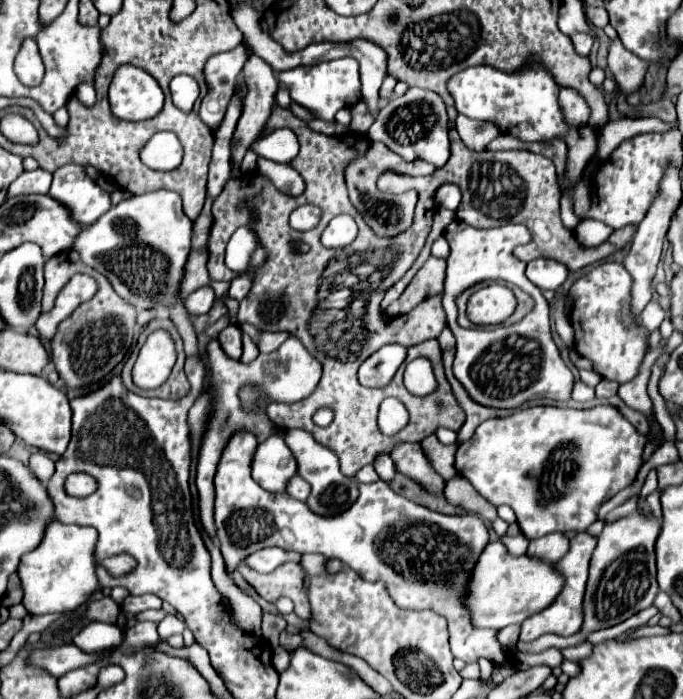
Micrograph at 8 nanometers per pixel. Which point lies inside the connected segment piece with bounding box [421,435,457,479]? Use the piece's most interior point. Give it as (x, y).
(442, 456)

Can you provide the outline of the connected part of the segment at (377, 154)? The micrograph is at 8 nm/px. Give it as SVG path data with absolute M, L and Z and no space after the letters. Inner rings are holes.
M371 143L369 151L365 157L355 159L347 171L345 171L345 179L347 179L347 189L349 189L349 199L351 203L359 209L359 213L365 217L367 225L377 233L377 235L399 235L401 231L405 231L411 223L413 223L413 209L415 205L397 205L389 201L387 193L381 193L375 185L379 173L383 171L397 171L397 173L409 173L409 175L429 175L435 171L435 165L429 165L425 161L413 161L413 163L405 163L403 157L399 157L397 153L391 153L391 149L387 149L387 145L383 143Z

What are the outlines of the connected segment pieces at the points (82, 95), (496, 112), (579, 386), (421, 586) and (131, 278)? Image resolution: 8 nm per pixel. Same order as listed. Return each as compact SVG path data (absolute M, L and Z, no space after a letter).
M81 83L79 87L77 87L77 99L81 101L81 105L85 105L85 107L93 107L95 105L95 89L93 89L93 85L89 85L89 83Z
M529 57L527 63L513 71L513 73L503 73L487 65L477 65L469 67L449 81L449 91L455 99L457 111L471 117L471 119L483 119L495 123L501 133L517 137L525 143L535 143L535 141L551 141L551 139L563 139L569 147L567 151L567 163L565 163L565 173L558 179L561 187L561 205L563 211L573 213L573 201L569 197L569 187L581 181L585 165L595 157L597 153L597 129L591 125L583 127L573 127L565 123L563 111L559 107L559 85L555 77L547 71L545 65L541 65L539 57Z
M577 381L575 385L573 385L573 395L571 395L575 401L591 401L593 397L595 397L595 389L591 389L591 387L587 387L583 381Z
M237 431L219 461L217 475L215 475L215 527L217 527L217 539L221 553L225 557L227 571L233 573L233 569L243 563L243 559L259 549L265 547L283 547L287 551L297 553L321 553L329 559L339 559L343 565L357 571L365 581L385 581L387 591L393 597L393 601L401 609L431 609L439 615L443 615L449 621L449 635L451 635L451 651L455 657L463 659L465 663L477 663L479 657L489 659L497 667L511 665L511 655L503 649L503 645L497 641L497 629L475 629L471 625L471 615L467 613L467 605L463 605L467 597L467 581L471 579L471 569L475 567L475 561L479 561L479 553L483 553L489 531L485 529L483 521L477 515L443 515L437 511L431 511L423 505L417 505L401 495L397 495L389 483L377 481L369 485L359 485L361 493L355 503L335 517L319 517L311 513L309 507L305 507L303 501L293 499L287 493L269 493L251 477L251 457L255 455L257 439L255 435L247 431Z
M159 189L153 193L125 199L119 205L113 205L103 217L99 217L99 221L89 225L89 229L83 229L73 249L81 255L83 263L91 265L113 283L117 295L121 295L137 311L143 311L143 309L155 309L159 305L171 307L179 299L181 279L191 251L191 237L193 237L193 221L183 213L181 197L175 191Z

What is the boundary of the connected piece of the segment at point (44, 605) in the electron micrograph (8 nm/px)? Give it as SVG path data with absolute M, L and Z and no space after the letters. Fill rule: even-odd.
M57 519L51 521L43 537L43 545L25 553L19 563L19 577L23 583L23 605L31 615L73 611L87 603L95 591L101 589L95 569L95 541L97 533L91 527L61 525Z

